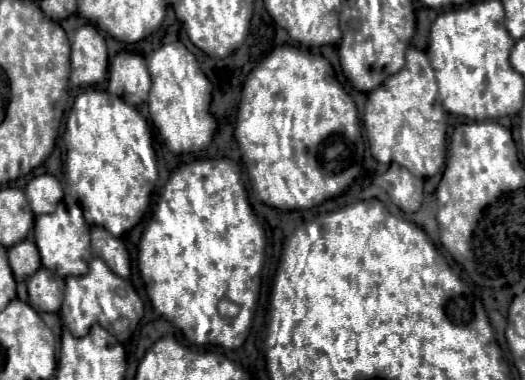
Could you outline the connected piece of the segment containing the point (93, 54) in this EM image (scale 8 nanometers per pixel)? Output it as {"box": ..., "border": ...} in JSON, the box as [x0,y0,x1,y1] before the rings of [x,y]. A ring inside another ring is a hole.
{"box":[71,24,107,86],"border":[[[93,24],[81,26],[71,44],[71,86],[97,86],[107,78],[107,44]]]}

